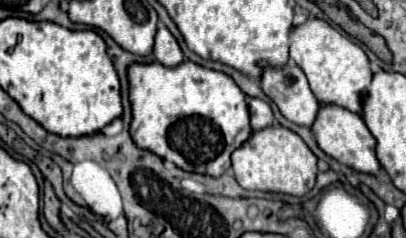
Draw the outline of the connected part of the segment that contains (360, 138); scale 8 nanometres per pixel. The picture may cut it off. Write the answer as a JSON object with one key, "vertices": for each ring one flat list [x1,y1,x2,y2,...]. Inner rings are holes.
{"vertices":[[321,104,317,118,311,126,311,132,315,134,315,140,319,144,319,148,335,158,337,162,351,166,357,172,367,172,367,174,377,174,379,172,379,160,375,158,375,138,371,136,371,132,367,130,365,122,361,120,359,114,341,108,337,104]]}

